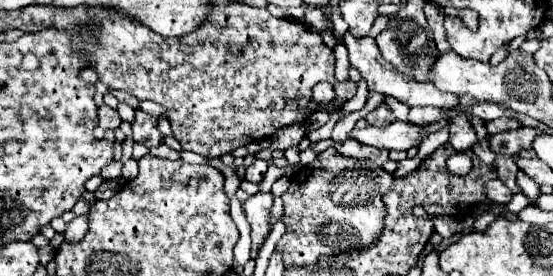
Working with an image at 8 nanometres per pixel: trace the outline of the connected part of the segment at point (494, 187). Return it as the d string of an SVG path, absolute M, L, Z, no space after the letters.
M490 180L486 184L486 194L488 194L488 200L498 204L508 204L512 200L512 190L504 186L502 180Z

